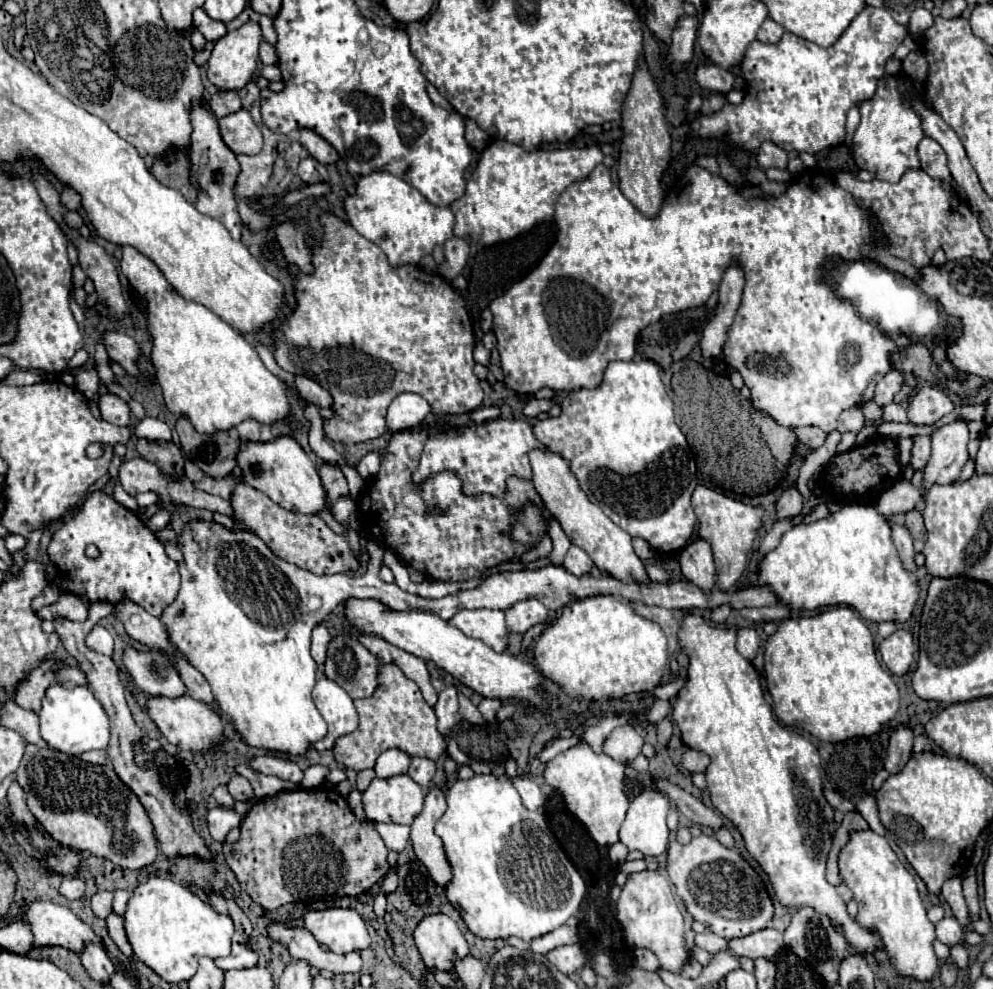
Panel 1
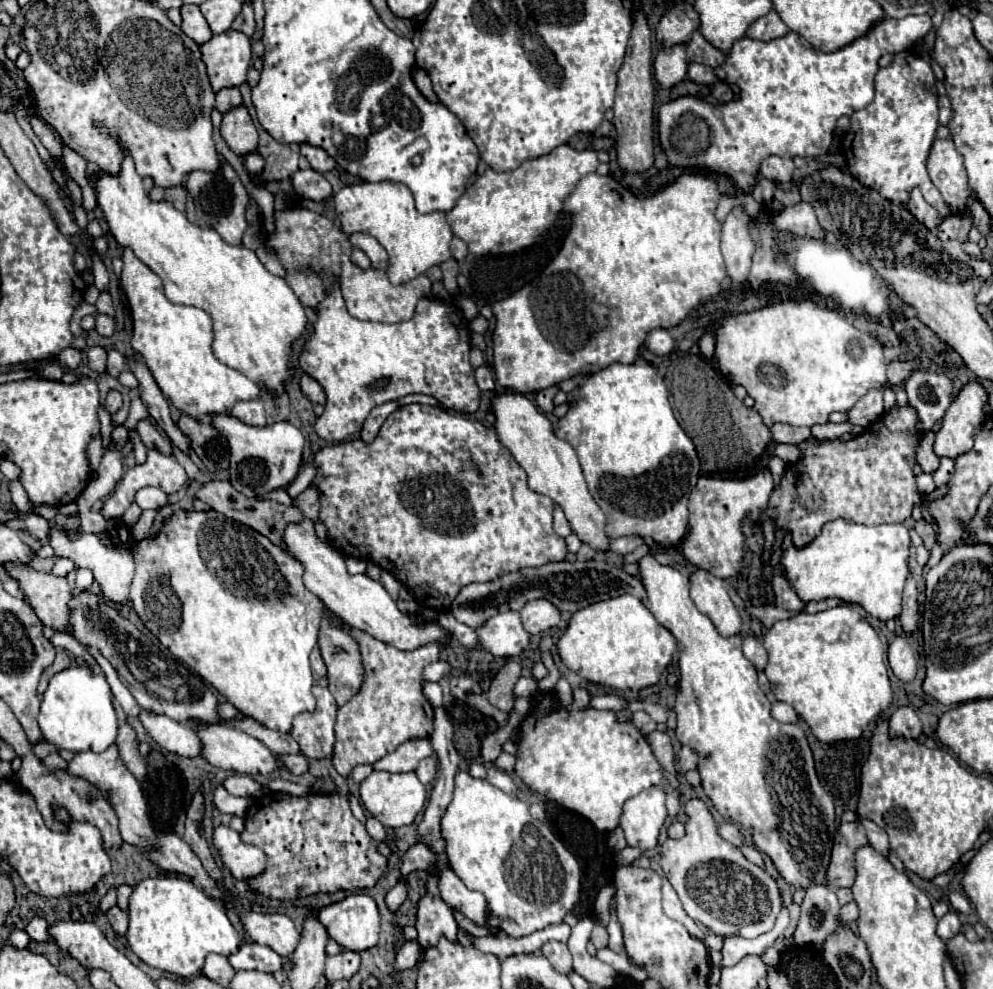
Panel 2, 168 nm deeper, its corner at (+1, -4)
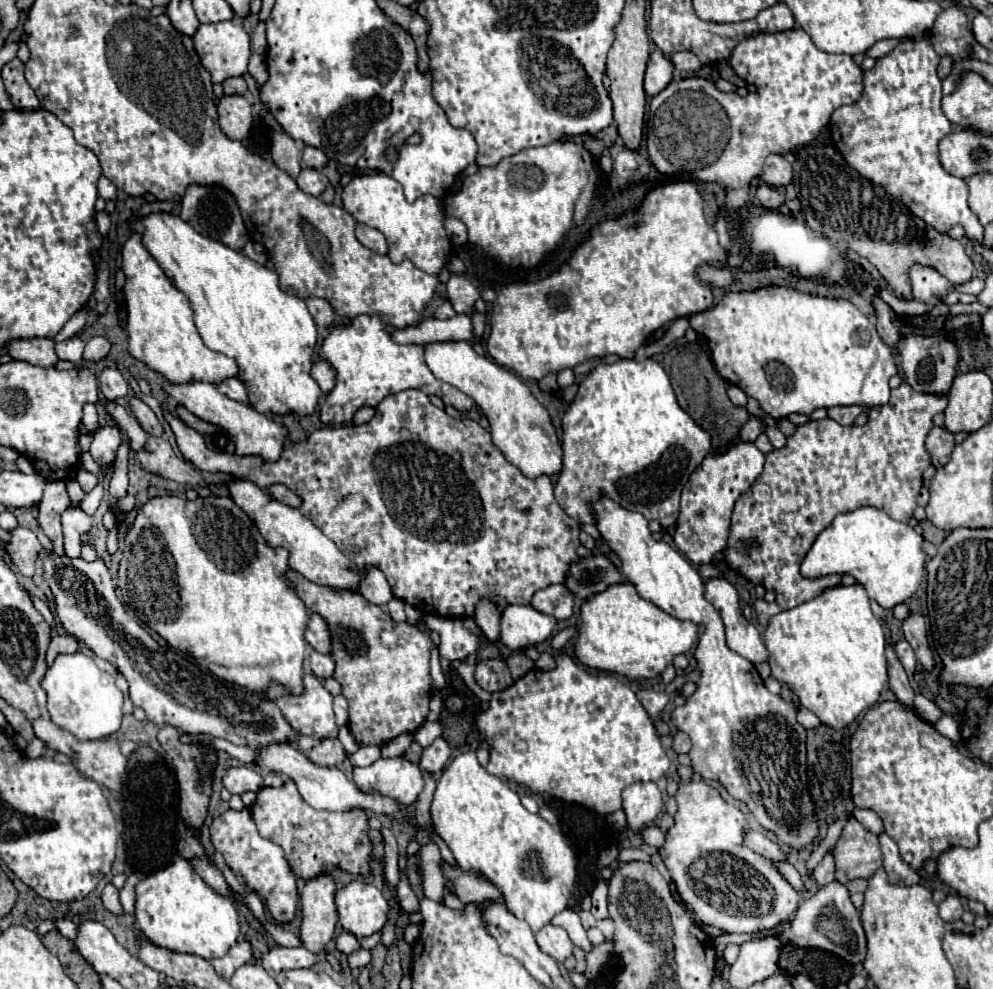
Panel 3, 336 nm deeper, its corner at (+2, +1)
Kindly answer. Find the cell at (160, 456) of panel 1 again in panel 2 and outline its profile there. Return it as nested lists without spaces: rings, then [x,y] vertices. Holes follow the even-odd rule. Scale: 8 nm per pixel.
[[[139,421],[137,431],[147,449],[157,449],[163,455],[171,455],[171,441],[167,437],[163,437],[151,421]]]

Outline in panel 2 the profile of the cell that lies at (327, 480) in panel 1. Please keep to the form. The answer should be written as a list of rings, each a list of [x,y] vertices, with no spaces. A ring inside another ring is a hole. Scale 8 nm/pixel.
[[[313,485],[307,487],[297,497],[297,507],[303,511],[303,515],[307,519],[313,519],[313,523],[317,527],[317,535],[321,535],[321,539],[327,541],[327,527],[321,523],[321,517],[319,517],[319,511],[321,511],[321,491],[315,489]]]

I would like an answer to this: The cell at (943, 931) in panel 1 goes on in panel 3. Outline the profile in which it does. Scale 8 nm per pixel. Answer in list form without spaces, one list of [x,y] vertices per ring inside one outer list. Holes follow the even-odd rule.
[[[950,894],[950,896],[946,896],[946,900],[940,904],[940,916],[942,916],[944,922],[960,920],[962,914],[964,914],[964,906],[962,906],[958,894]]]

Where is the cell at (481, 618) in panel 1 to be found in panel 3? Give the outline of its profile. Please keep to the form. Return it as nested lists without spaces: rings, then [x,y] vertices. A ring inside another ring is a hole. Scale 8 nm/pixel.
[[[508,606],[502,612],[500,640],[512,650],[524,650],[552,636],[558,620],[532,606]]]

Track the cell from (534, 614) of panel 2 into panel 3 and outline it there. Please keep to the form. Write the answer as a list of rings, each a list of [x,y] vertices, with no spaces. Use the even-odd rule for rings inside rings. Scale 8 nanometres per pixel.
[[[550,584],[548,588],[538,590],[534,594],[532,606],[558,620],[566,620],[572,616],[574,598],[572,598],[572,592],[564,584]]]

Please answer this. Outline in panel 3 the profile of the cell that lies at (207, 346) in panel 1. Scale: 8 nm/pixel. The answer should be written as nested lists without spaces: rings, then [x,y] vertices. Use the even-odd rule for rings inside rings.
[[[132,234],[122,248],[122,270],[126,274],[124,298],[128,310],[128,340],[130,354],[160,372],[166,380],[180,382],[222,382],[224,378],[232,378],[238,374],[238,366],[232,358],[210,350],[202,344],[202,338],[194,326],[192,306],[188,298],[170,282],[154,256],[144,248],[142,236]]]

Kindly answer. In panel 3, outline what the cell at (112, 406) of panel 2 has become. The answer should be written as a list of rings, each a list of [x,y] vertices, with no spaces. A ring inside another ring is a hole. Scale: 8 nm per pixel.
[[[116,368],[102,370],[98,384],[100,384],[100,390],[106,400],[118,400],[118,398],[126,396],[126,392],[128,392],[128,384],[126,384],[124,376],[120,374],[120,370],[116,370]]]

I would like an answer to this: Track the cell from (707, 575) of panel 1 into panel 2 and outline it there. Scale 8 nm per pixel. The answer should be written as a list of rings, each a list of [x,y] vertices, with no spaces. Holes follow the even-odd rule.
[[[705,569],[691,573],[691,599],[707,615],[721,635],[735,635],[741,629],[741,617],[727,593],[725,581]]]

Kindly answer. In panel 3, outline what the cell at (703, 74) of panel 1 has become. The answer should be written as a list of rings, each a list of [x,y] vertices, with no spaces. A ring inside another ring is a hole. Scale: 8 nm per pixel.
[[[674,52],[670,60],[676,70],[686,70],[686,72],[694,72],[702,66],[702,62],[692,52]]]

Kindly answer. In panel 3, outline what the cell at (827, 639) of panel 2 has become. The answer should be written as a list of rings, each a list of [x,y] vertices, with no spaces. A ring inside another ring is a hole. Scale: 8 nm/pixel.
[[[862,584],[828,588],[818,598],[802,602],[792,610],[782,610],[780,614],[772,616],[766,634],[764,634],[766,648],[770,650],[770,668],[772,676],[780,684],[788,684],[792,692],[798,694],[800,704],[812,710],[822,724],[830,728],[844,728],[854,718],[876,704],[882,686],[888,680],[886,674],[886,660],[884,660],[884,630],[880,620],[872,614],[866,590]]]

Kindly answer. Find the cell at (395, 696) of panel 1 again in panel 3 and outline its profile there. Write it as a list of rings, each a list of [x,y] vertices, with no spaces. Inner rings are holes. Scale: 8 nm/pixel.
[[[288,570],[286,578],[308,610],[320,614],[328,624],[332,658],[336,662],[334,680],[338,680],[342,696],[348,700],[348,728],[356,742],[366,746],[382,746],[402,732],[414,732],[426,720],[432,696],[432,638],[416,626],[394,622],[388,612],[376,604],[370,604],[360,592],[314,584],[302,574],[296,574],[296,570]],[[383,631],[394,632],[398,636],[398,646],[384,646],[380,640]]]

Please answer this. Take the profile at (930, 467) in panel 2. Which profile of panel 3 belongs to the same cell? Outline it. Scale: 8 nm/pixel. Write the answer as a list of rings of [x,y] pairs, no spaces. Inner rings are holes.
[[[934,426],[926,438],[926,448],[928,452],[932,454],[932,464],[938,468],[938,466],[944,466],[944,462],[950,460],[950,454],[954,450],[954,434],[944,430],[944,428],[938,428]]]

